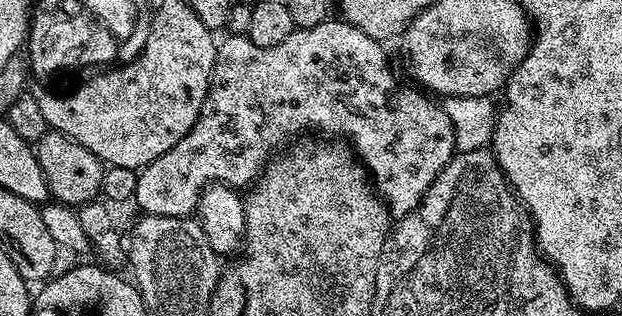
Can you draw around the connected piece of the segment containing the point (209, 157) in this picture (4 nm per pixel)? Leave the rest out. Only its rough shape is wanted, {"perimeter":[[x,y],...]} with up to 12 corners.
{"perimeter":[[342,19],[218,42],[195,126],[138,170],[148,217],[349,139],[392,218],[455,156],[438,100]]}

